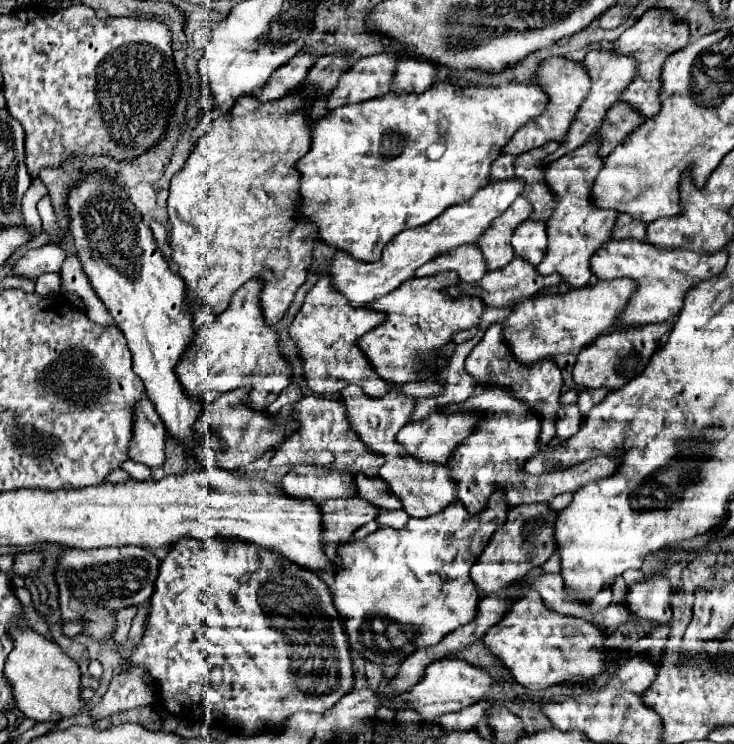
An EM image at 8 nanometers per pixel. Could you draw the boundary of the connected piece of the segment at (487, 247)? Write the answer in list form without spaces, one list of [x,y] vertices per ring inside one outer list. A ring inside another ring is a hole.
[[[524,196],[516,198],[512,208],[508,208],[500,218],[496,218],[492,222],[492,226],[484,232],[484,236],[480,236],[480,240],[476,242],[486,258],[488,270],[498,270],[504,268],[512,258],[512,232],[516,230],[518,224],[528,220],[528,212],[532,212],[532,204],[528,204],[528,200],[524,200]]]

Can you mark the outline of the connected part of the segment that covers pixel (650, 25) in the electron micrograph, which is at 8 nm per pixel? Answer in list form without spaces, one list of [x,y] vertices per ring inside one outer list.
[[[652,8],[648,12],[644,12],[638,22],[628,28],[616,42],[614,42],[614,50],[620,54],[632,54],[638,62],[638,74],[636,80],[630,84],[630,88],[624,92],[622,100],[632,104],[642,116],[652,118],[656,116],[656,112],[660,112],[660,72],[664,66],[664,60],[684,48],[690,42],[690,26],[684,20],[676,20],[672,16],[670,10],[660,10],[660,8]]]

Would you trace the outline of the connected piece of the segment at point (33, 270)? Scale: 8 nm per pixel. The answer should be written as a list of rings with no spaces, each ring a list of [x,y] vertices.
[[[46,244],[22,256],[22,260],[18,260],[14,266],[14,274],[26,278],[38,278],[44,272],[60,272],[64,260],[66,260],[66,250],[62,246]]]

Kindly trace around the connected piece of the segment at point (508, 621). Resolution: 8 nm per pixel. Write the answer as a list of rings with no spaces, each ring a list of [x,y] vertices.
[[[524,590],[520,600],[516,600],[504,618],[482,638],[488,650],[510,668],[516,682],[530,690],[576,682],[574,678],[578,676],[584,676],[584,682],[598,676],[608,662],[606,640],[608,636],[596,628],[596,624],[544,608],[544,600],[540,600],[536,590]]]

